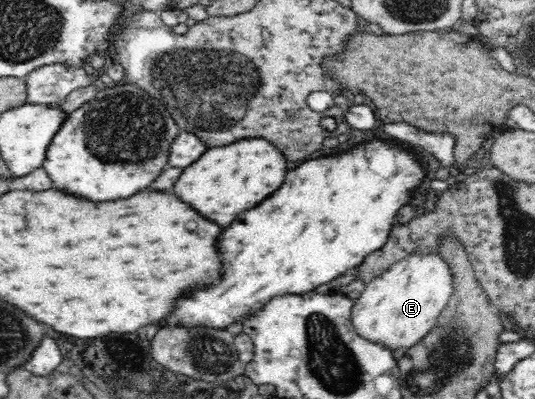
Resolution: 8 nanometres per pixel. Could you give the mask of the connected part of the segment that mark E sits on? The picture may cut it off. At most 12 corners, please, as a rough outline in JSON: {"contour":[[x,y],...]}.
{"contour":[[439,254],[368,281],[350,310],[362,339],[406,352],[453,294]]}

